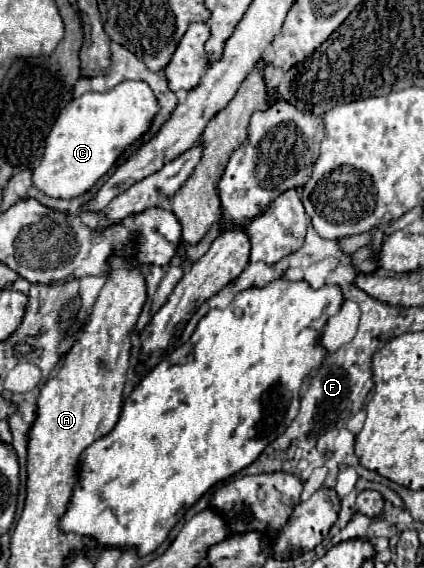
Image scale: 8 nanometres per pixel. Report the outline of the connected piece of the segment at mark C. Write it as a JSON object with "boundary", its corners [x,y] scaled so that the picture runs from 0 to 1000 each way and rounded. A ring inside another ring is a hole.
{"boundary":[[[330,141],[283,144],[278,151],[269,151],[264,158],[245,165],[208,162],[189,173],[175,173],[170,180],[156,183],[156,190],[146,190],[137,211],[127,215],[118,229],[99,285],[80,299],[80,310],[75,310],[80,327],[90,327],[104,342],[123,349],[179,349],[179,345],[203,342],[274,289],[274,282],[292,271],[292,264],[311,257],[321,246],[330,246],[354,229],[354,218],[363,204],[373,201],[373,194],[377,194],[373,173],[363,169],[358,155]]]}

